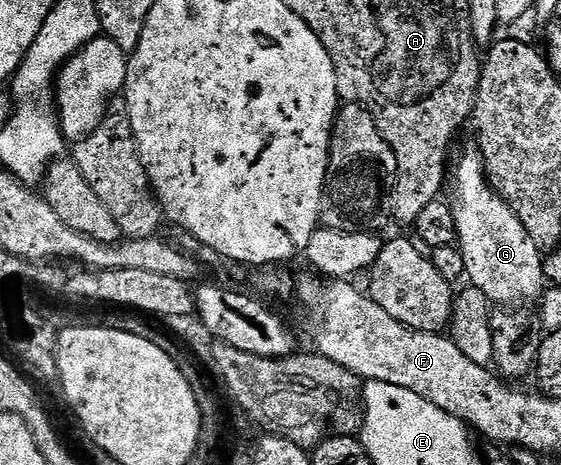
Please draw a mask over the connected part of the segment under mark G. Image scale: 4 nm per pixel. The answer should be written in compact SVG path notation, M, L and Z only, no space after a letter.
M471 148L464 152L459 167L456 170L454 167L453 182L454 178L453 216L459 233L457 245L465 256L466 277L470 285L480 289L491 304L534 303L545 289L544 255L539 246L533 244L533 236L525 224L521 224L513 208L509 208L507 201L491 187L478 149Z

